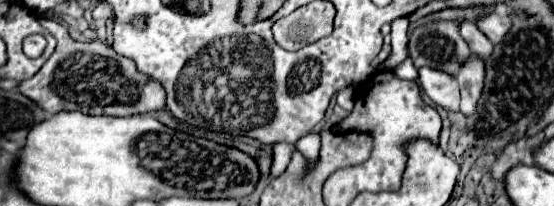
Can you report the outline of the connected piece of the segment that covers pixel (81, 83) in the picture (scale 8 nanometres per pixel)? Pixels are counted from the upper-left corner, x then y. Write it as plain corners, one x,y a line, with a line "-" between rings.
41,19
41,25
57,39
57,47
35,77
21,81
17,89
35,101
47,115
59,111
81,111
85,115
127,117
165,107
163,87
149,77
139,75
135,65
125,57
119,57
109,45
97,41
77,43
69,37
67,27
53,19

